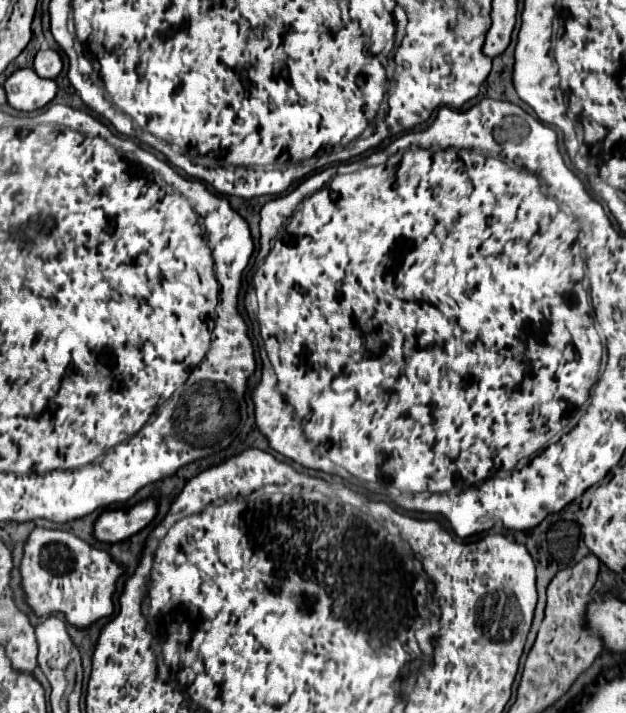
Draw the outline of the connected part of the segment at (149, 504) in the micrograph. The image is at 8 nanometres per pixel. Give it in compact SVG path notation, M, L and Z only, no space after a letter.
M148 498L132 508L106 510L94 524L94 536L100 542L122 542L146 528L158 512L158 502Z

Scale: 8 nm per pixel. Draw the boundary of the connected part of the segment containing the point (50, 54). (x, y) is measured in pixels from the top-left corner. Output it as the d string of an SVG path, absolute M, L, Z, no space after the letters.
M40 50L34 58L34 72L42 78L56 80L62 72L62 58L56 50Z

